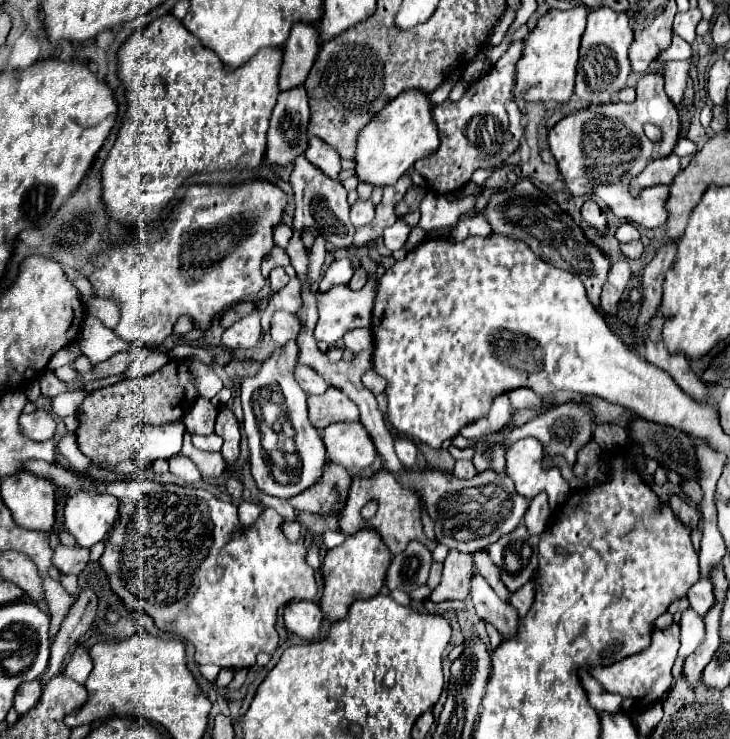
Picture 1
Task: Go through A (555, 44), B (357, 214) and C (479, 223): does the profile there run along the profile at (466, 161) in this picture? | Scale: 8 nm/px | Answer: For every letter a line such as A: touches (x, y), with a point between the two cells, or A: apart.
A: touches (514, 73)
B: apart
C: apart

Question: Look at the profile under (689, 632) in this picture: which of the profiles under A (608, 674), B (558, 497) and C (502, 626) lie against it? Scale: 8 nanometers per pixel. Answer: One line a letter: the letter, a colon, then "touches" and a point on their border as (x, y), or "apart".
A: touches (679, 639)
B: apart
C: apart

